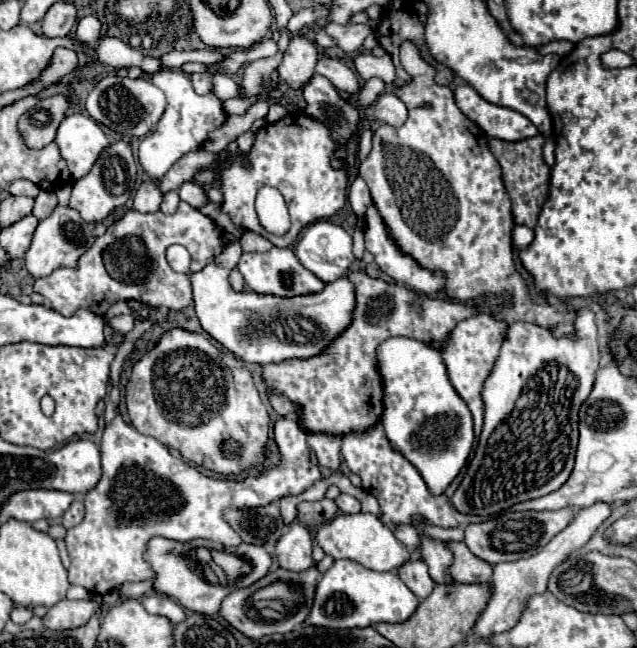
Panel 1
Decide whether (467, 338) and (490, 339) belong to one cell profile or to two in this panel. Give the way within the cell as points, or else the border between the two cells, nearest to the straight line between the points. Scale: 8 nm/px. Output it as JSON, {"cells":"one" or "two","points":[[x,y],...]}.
{"cells":"one","points":[[479,341]]}

